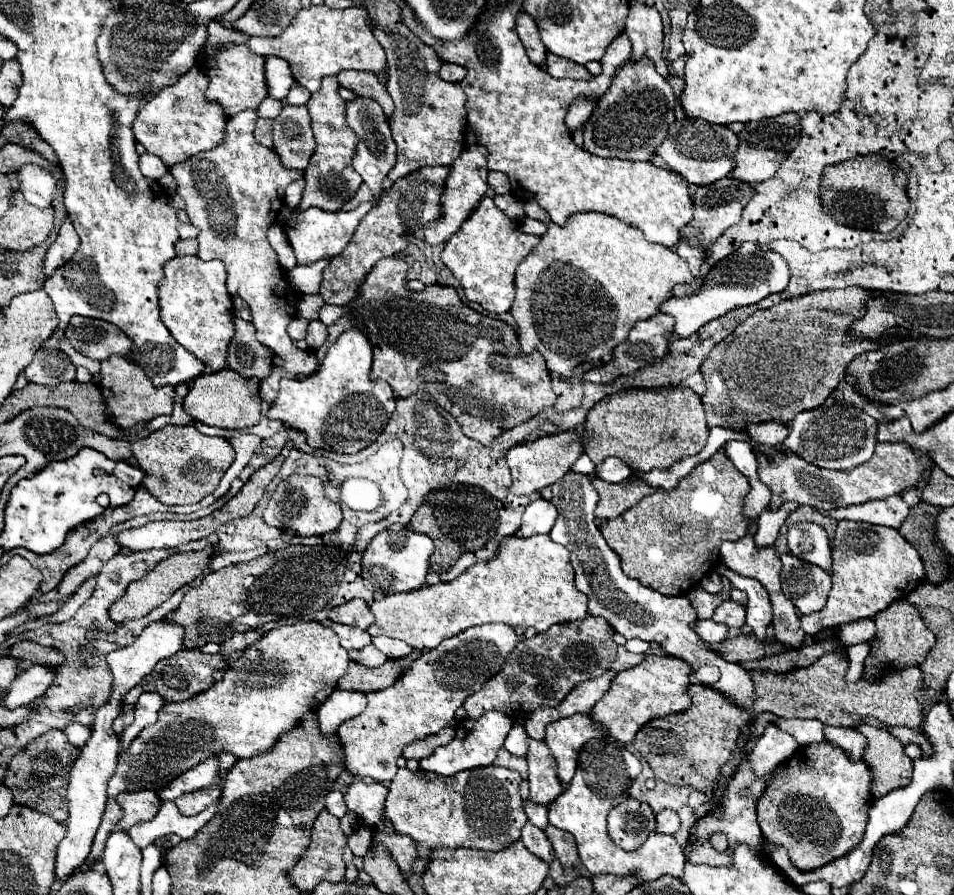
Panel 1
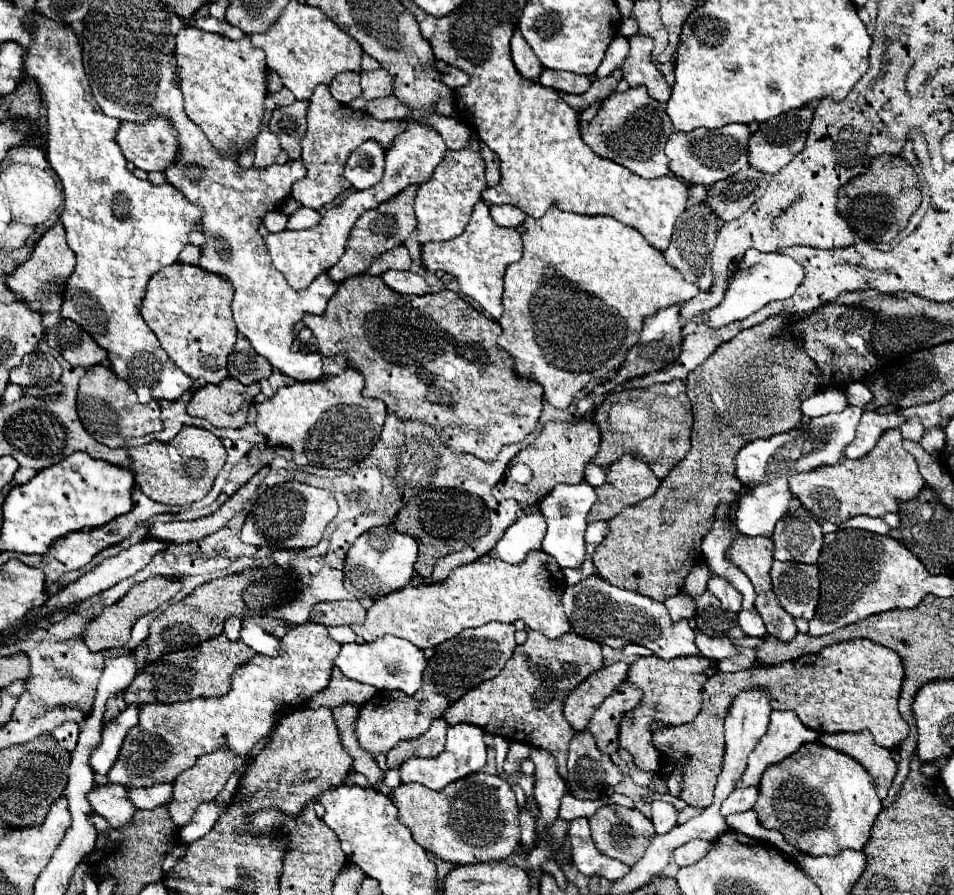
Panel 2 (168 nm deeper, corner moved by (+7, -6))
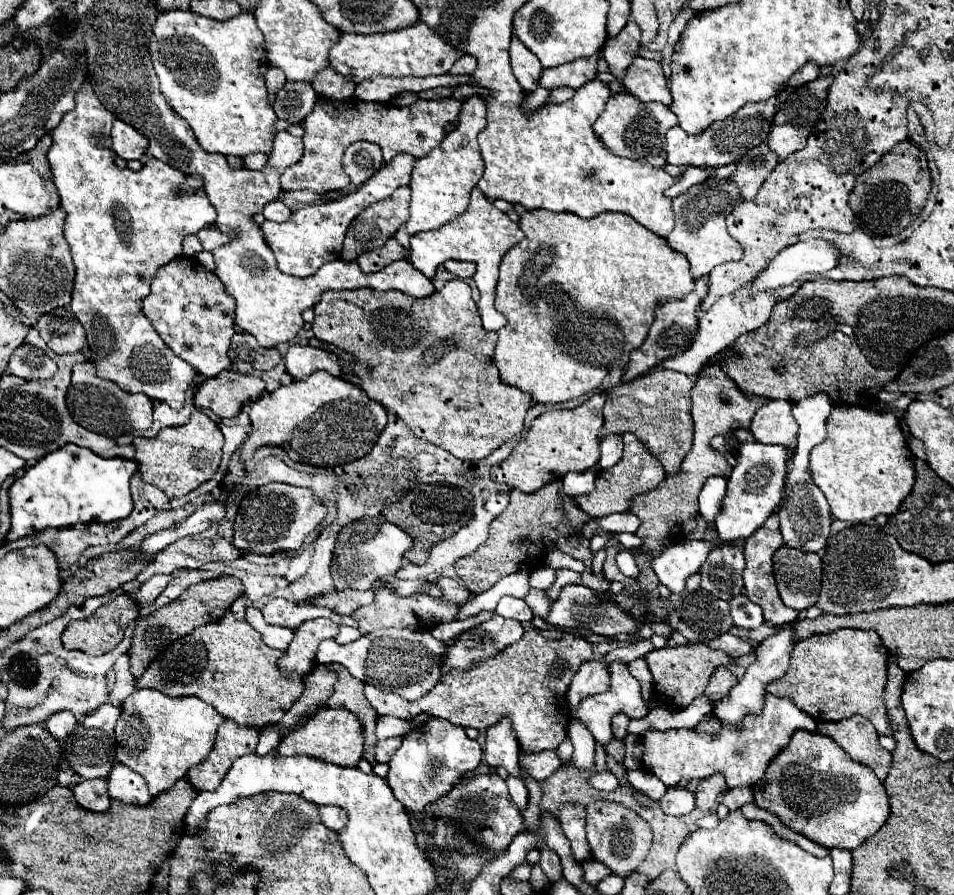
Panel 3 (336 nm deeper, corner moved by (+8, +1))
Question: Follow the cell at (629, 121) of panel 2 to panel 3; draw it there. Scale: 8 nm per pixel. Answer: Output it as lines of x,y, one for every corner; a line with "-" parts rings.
628,92
610,96
604,112
594,122
594,134
602,144
616,156
646,162
650,166
664,166
666,164
666,132
678,124
678,118
672,110
664,104
650,102
642,104
634,100

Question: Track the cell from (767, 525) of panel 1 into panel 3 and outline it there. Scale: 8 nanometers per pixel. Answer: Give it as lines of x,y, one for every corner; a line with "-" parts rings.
760,442
742,444
738,464
728,476
728,490
722,500
720,514
716,516
716,532
722,540
746,540
758,530
764,520
774,512
782,500
782,488
786,478
786,450
782,446
766,446

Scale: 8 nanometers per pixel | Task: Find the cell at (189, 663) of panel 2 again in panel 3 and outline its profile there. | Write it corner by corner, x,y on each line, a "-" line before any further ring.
226,610
224,618
220,618
218,622
198,626
194,628
194,632
172,642
170,648
164,650
164,654
160,654
136,680
136,688
154,688
164,692
166,696
198,696
206,704
214,706
222,716
238,724
264,728
268,724
280,722
304,690
304,682
300,676
286,674
278,668
278,660
282,656
284,652
268,648
262,642
260,634
246,620
236,620
236,616
230,610

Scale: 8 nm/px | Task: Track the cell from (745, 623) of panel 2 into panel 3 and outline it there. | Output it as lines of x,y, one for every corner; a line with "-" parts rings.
744,594
734,596
730,600
730,616
734,626
738,628
758,628
764,618
762,618
762,608
758,608
758,604
752,604

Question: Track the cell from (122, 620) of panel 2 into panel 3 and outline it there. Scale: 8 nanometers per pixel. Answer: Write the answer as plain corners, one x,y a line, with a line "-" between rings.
116,596
112,602
102,604
90,618
84,620
74,620
66,626
66,630
62,632
62,644
66,650
80,650
92,656
100,656
106,654
110,650
114,650
122,638
124,638
124,630
130,622
134,622
138,618
138,608
134,608
134,602
130,600
130,596

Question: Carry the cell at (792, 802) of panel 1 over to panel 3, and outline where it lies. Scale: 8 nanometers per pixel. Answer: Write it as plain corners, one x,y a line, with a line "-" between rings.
806,730
794,732
790,744
774,758
764,778
754,784
754,804
774,812
786,826
808,836
816,844
844,850
854,850
874,836
890,814
888,794
878,776
868,766
852,760
832,738

